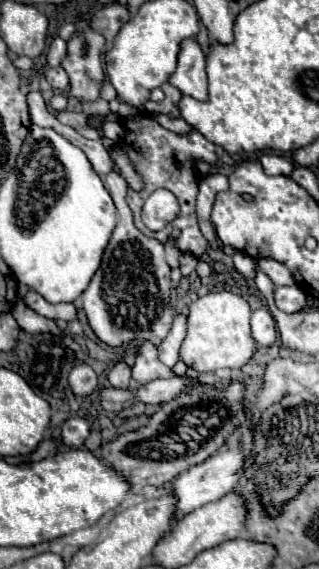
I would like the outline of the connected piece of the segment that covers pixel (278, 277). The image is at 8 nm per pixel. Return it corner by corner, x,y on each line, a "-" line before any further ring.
260,258
258,264
260,264
260,268
270,276
270,280
272,280
276,286
294,284
294,278
292,278
290,270
288,270
282,262
278,262
278,260
274,260
274,258

